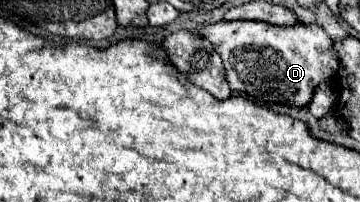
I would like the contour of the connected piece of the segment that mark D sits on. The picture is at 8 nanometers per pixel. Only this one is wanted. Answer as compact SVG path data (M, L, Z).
M221 20L203 26L197 32L209 38L219 50L231 90L259 96L267 102L305 106L309 104L315 86L333 76L339 68L339 58L333 50L333 42L317 24L269 26L265 22L253 20Z

